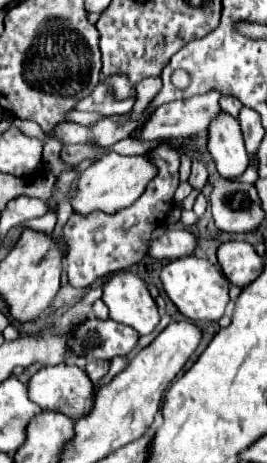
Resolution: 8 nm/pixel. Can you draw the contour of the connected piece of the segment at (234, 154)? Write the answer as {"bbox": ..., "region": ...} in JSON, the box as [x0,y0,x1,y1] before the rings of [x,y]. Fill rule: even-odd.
{"bbox":[208,113,250,179],"region":[[[220,113],[208,129],[208,151],[216,161],[216,169],[222,177],[236,179],[250,165],[250,157],[244,147],[238,119],[228,113]]]}

